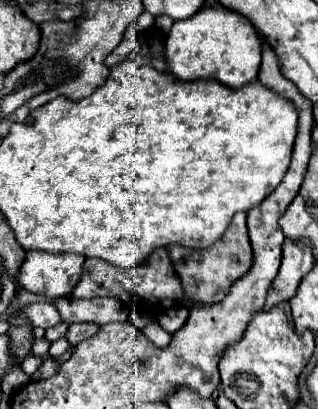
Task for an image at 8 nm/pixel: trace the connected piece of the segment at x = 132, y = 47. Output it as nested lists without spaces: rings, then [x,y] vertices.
[[[129,26],[127,30],[125,30],[125,34],[123,34],[123,40],[119,42],[119,46],[105,58],[105,66],[115,66],[115,64],[119,64],[125,56],[129,56],[131,52],[135,52],[139,48],[139,44],[137,44],[137,34],[135,34],[135,26]]]

